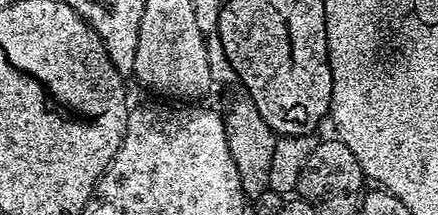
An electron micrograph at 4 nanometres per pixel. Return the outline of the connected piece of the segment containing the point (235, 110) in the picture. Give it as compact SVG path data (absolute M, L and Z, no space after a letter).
M216 35L206 36L207 63L211 63L211 75L218 86L226 85L229 93L234 97L229 110L224 110L225 130L227 131L227 147L231 151L237 171L241 176L241 190L246 198L252 199L263 195L263 191L269 188L268 176L271 170L271 157L275 152L278 134L267 127L267 123L255 107L255 103L248 97L241 80L235 75L231 67L231 59L223 51L223 43Z

